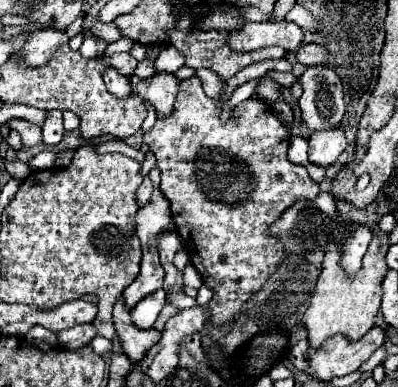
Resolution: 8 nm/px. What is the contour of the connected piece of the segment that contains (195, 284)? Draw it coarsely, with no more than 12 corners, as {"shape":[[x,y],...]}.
{"shape":[[191,263],[184,269],[184,285],[199,289],[201,275]]}

